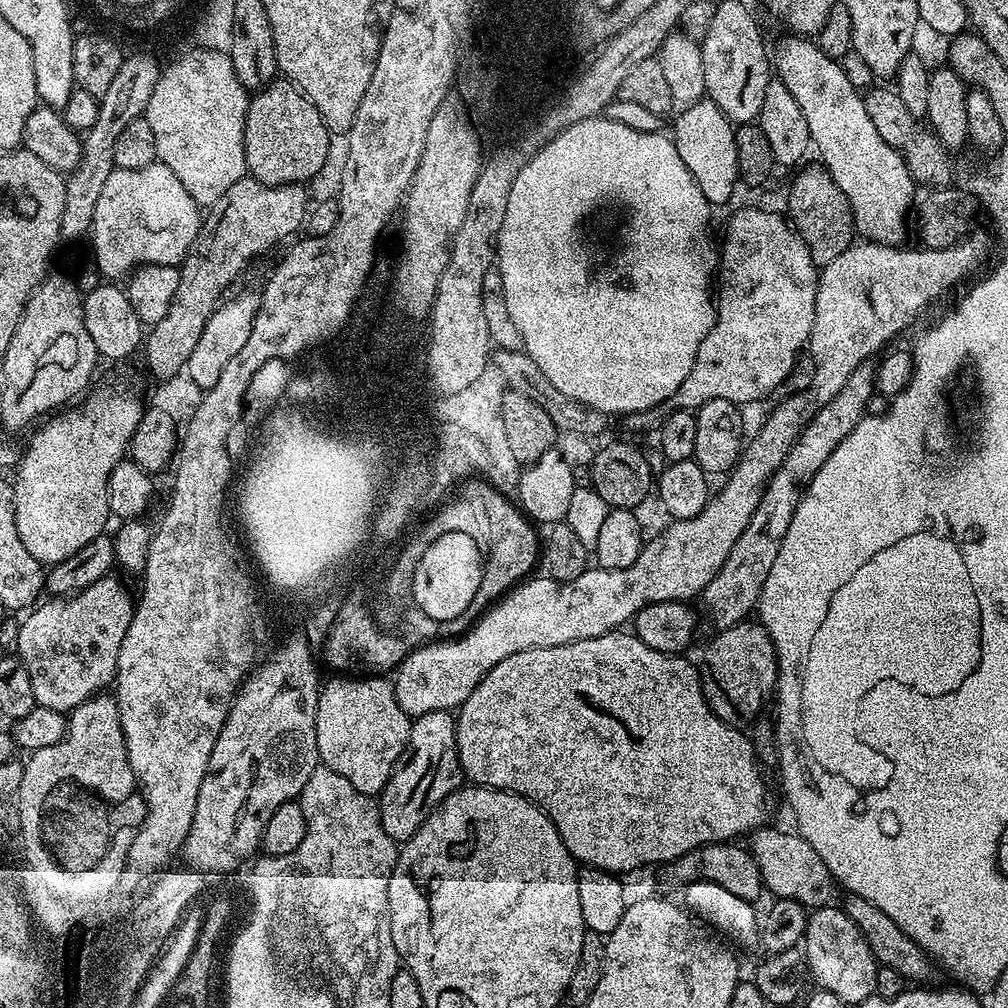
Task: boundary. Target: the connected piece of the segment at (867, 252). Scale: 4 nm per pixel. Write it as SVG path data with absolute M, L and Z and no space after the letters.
M973 230L965 239L945 248L908 248L909 246L853 242L849 248L842 250L842 254L838 254L838 258L834 258L834 262L823 265L818 272L814 326L806 349L807 355L812 355L809 357L814 366L814 382L805 392L785 395L785 400L765 418L756 437L753 440L751 437L743 445L736 467L727 473L725 480L728 481L721 486L720 493L717 496L716 493L709 495L702 514L694 514L694 518L685 520L672 520L669 528L662 529L653 540L651 537L645 543L634 566L613 572L609 568L592 566L578 578L565 581L551 578L525 579L496 600L467 632L448 638L450 640L444 640L441 644L428 644L425 648L413 647L394 672L398 706L402 706L402 710L406 710L406 714L413 718L430 714L434 710L459 710L466 698L474 694L474 686L478 686L478 682L482 682L482 678L486 678L486 674L498 666L502 658L510 658L510 654L598 638L607 632L617 631L623 625L620 624L623 620L631 621L647 604L667 600L688 602L693 599L691 596L699 597L704 588L710 586L714 574L722 570L722 562L726 562L730 550L734 550L734 542L742 538L742 530L746 530L754 510L758 510L765 484L776 473L776 468L786 458L793 444L799 440L804 425L814 418L819 408L834 398L834 394L838 394L838 390L842 390L846 378L854 374L859 364L871 361L881 351L879 348L890 343L931 300L938 299L947 288L958 283L963 276L970 275L987 258L992 242L994 243L993 237L988 232L987 234Z

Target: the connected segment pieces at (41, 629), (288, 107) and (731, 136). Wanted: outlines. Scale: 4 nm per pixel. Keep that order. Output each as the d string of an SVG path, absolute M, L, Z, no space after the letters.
M109 574L67 598L46 600L19 621L18 655L30 674L37 705L68 714L115 681L122 638L130 630L134 596L116 574Z
M277 78L264 85L249 99L244 131L244 153L247 175L263 184L299 184L308 182L324 168L328 160L328 139L330 133L322 122L322 114L312 105L307 96L287 78Z
M707 98L681 107L676 116L676 125L670 129L673 144L678 150L678 158L686 162L686 170L698 182L698 190L709 203L723 202L732 191L732 174L739 172L738 156L735 154L736 128L733 121L713 100Z

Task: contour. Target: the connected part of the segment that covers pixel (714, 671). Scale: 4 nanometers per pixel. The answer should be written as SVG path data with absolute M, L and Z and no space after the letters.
M752 618L739 620L715 634L717 636L704 648L704 657L698 660L704 697L710 710L714 710L722 722L744 730L748 723L751 725L757 719L755 716L775 693L778 675L776 647L763 624Z

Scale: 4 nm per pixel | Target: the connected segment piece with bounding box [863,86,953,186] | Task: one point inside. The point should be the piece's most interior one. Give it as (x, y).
(927, 159)

